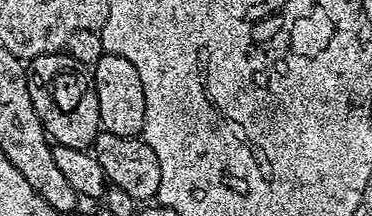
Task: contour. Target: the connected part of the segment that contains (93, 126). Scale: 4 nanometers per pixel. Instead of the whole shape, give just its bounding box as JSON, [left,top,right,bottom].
[26,53,102,151]

